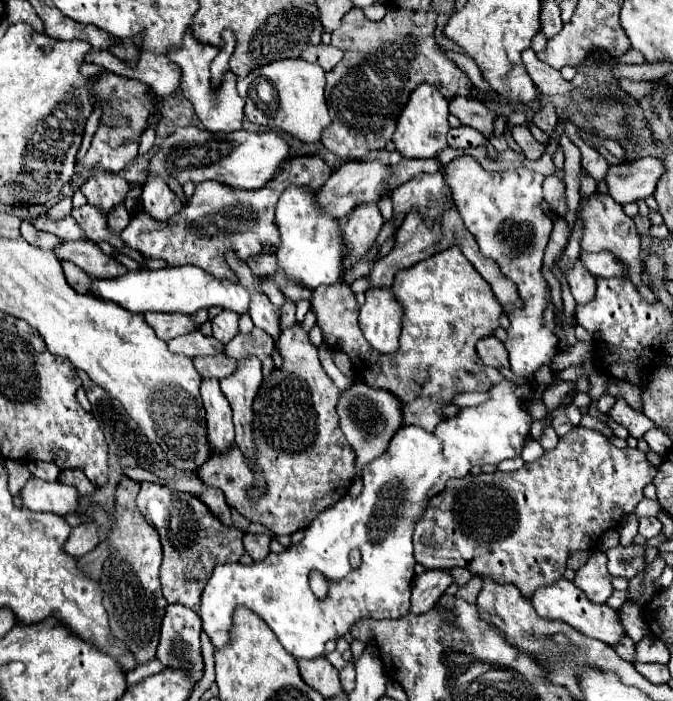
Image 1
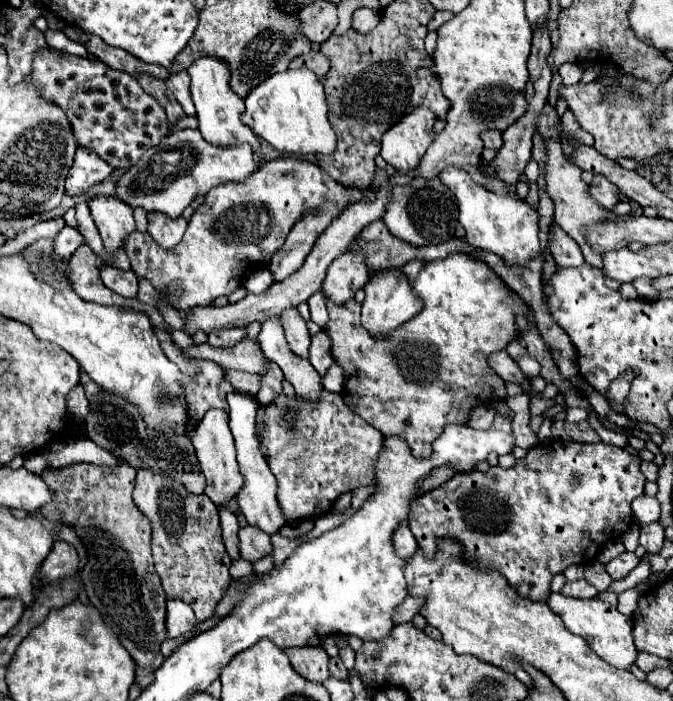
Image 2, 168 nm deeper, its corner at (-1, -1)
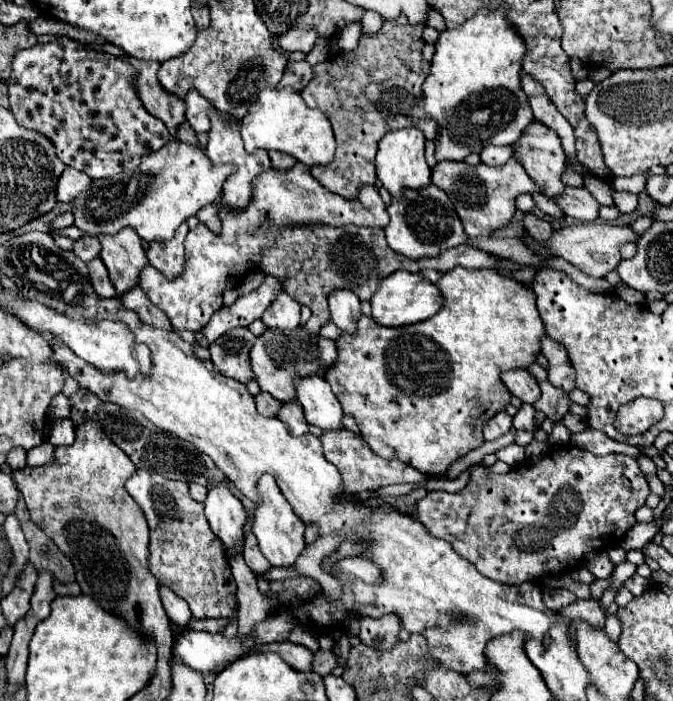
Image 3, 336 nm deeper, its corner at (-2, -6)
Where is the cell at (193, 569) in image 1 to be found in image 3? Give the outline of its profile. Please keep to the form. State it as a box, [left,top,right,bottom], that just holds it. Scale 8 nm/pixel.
[127,469,235,619]

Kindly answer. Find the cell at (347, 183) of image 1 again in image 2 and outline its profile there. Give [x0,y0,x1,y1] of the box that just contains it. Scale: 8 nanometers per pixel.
[268,204,340,282]

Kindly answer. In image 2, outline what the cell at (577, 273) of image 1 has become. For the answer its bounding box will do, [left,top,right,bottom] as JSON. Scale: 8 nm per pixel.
[550,224,584,268]

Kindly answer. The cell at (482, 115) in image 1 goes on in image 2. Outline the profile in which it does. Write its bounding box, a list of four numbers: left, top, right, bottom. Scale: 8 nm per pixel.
[482,130,502,150]

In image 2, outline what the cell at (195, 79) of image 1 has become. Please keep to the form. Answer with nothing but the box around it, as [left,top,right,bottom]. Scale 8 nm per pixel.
[188,58,260,164]

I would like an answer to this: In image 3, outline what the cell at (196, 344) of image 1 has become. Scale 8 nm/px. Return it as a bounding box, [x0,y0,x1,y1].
[251,327,319,401]

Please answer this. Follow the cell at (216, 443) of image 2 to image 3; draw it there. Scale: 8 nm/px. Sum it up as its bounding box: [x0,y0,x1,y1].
[205,481,247,557]

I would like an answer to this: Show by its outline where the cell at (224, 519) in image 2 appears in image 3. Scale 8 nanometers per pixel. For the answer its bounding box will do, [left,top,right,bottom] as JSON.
[229,545,269,635]

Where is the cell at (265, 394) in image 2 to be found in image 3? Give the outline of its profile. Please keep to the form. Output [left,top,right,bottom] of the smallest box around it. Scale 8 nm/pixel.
[277,401,307,435]

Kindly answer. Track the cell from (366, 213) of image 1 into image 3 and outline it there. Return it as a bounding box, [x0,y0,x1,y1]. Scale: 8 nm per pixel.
[329,289,361,333]

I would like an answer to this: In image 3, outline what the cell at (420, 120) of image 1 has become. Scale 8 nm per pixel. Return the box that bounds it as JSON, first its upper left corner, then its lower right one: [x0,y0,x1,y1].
[375,127,431,197]

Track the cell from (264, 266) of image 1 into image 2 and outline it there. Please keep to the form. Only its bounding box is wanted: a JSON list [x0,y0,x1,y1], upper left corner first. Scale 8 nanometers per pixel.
[308,292,328,328]

